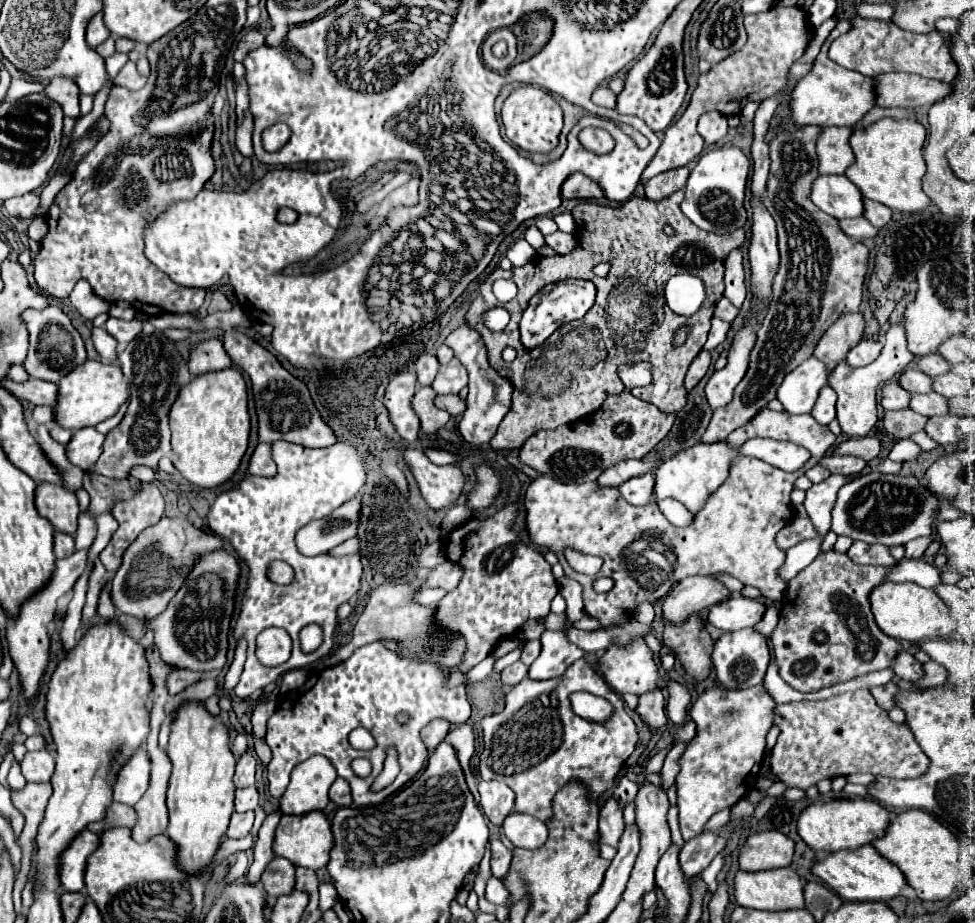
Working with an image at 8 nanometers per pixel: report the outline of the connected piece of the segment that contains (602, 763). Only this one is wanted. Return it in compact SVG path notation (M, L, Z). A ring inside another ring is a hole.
M577 659L563 675L553 679L535 681L525 677L505 697L505 709L481 721L485 751L479 761L479 775L485 781L501 779L507 783L515 793L515 811L547 821L551 817L553 793L571 777L587 783L593 799L615 785L621 765L637 745L637 727L627 711L621 695L585 659ZM573 691L587 691L609 699L615 707L613 717L607 723L591 723L577 717L569 703Z

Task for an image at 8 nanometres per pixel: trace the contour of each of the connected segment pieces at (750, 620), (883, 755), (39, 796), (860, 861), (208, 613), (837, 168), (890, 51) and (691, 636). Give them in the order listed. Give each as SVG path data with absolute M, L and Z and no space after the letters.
M729 597L711 607L707 621L721 631L739 631L753 627L765 613L765 605L757 599Z
M865 689L843 693L827 701L777 705L775 725L781 729L781 735L771 749L771 773L787 787L807 789L821 779L845 777L851 773L915 779L929 767L929 759L917 745L909 727L905 723L893 723L887 711L883 711Z
M27 783L25 789L11 793L13 805L25 817L25 827L23 827L23 833L21 833L21 839L19 839L23 851L25 851L27 843L33 843L33 835L37 835L37 827L43 819L51 791L53 789L49 787L49 783Z
M873 845L859 847L857 851L829 853L825 859L815 863L813 873L845 901L889 901L899 897L901 891L909 887L901 869L897 869L895 863L879 855Z
M215 551L197 561L197 567L189 573L181 591L169 601L165 613L153 619L149 625L155 631L155 643L159 645L165 663L177 669L191 671L215 671L223 669L229 651L229 627L235 609L235 591L241 575L237 557Z
M827 127L817 141L819 173L821 175L843 175L845 169L855 161L849 145L853 129L849 127Z
M851 17L851 29L833 41L829 47L829 57L851 71L857 71L861 75L879 75L879 73L891 73L891 71L903 71L903 73L915 73L927 79L937 79L943 83L953 83L955 75L959 73L957 63L951 57L951 51L939 31L931 33L913 33L897 27L893 21L881 21L881 19L863 19L863 17Z
M693 615L685 627L665 627L663 643L679 657L691 677L705 679L709 675L713 639L697 615Z

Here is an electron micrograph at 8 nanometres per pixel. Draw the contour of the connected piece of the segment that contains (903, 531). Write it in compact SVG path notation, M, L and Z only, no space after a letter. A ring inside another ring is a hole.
M871 471L855 477L851 483L845 483L839 489L833 507L831 529L837 535L847 535L855 541L881 543L887 547L905 545L911 539L931 535L933 517L939 503L941 499L933 499L933 495L925 491L925 483L913 477L883 475L879 471Z

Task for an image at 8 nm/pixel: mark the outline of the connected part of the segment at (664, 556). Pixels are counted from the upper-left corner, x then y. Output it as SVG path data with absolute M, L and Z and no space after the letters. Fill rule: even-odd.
M763 407L751 423L735 429L727 441L741 445L751 437L789 441L805 447L811 457L793 473L785 473L755 457L737 459L731 467L729 479L707 499L703 511L695 515L687 529L671 525L659 511L657 503L633 507L621 499L617 489L601 489L597 483L559 483L547 475L539 475L525 491L525 531L529 543L539 551L549 549L557 557L563 555L565 545L571 545L603 559L603 567L597 577L613 579L613 589L607 593L597 593L593 585L585 585L582 592L585 613L597 617L603 627L629 619L635 603L655 603L673 589L673 583L679 583L683 577L691 575L713 575L725 571L737 577L743 585L757 587L763 597L779 601L783 599L787 583L777 579L777 567L785 561L785 553L775 545L775 535L793 515L789 493L793 491L795 479L809 467L815 467L833 447L835 435L829 427L817 425L811 415L789 415L787 411L777 413ZM639 539L651 541L647 559L625 559L627 547Z

